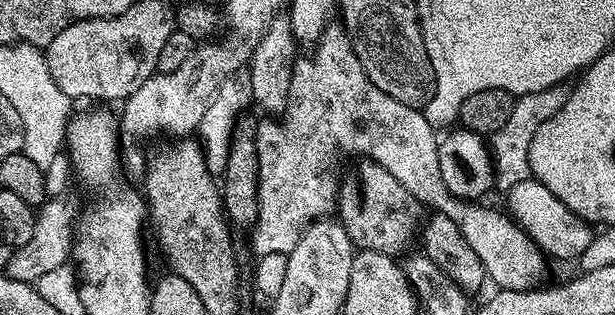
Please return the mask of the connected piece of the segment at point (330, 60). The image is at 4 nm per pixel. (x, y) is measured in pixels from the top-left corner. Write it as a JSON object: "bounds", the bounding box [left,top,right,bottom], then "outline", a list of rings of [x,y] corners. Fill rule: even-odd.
{"bounds":[250,23,544,292],"outline":[[[328,23],[310,52],[311,56],[300,55],[292,67],[287,104],[281,113],[283,124],[278,124],[275,121],[278,119],[275,118],[263,118],[258,121],[256,150],[259,159],[259,213],[250,229],[254,255],[286,256],[293,250],[293,246],[297,246],[299,235],[314,220],[336,211],[341,180],[338,175],[335,177],[335,172],[331,169],[331,148],[351,147],[363,152],[359,154],[364,157],[385,166],[385,170],[389,170],[389,174],[393,174],[393,178],[397,178],[397,182],[401,182],[405,190],[409,190],[419,199],[420,205],[429,204],[438,215],[449,217],[457,226],[457,230],[465,234],[465,242],[473,246],[473,254],[481,258],[483,269],[487,272],[487,280],[495,283],[496,289],[522,292],[534,289],[535,280],[543,276],[544,253],[527,237],[527,233],[511,219],[510,215],[502,211],[499,213],[495,208],[486,208],[486,203],[483,202],[458,200],[447,190],[441,178],[436,129],[432,128],[418,107],[389,98],[389,94],[381,91],[363,73],[361,62],[342,23]]]}

